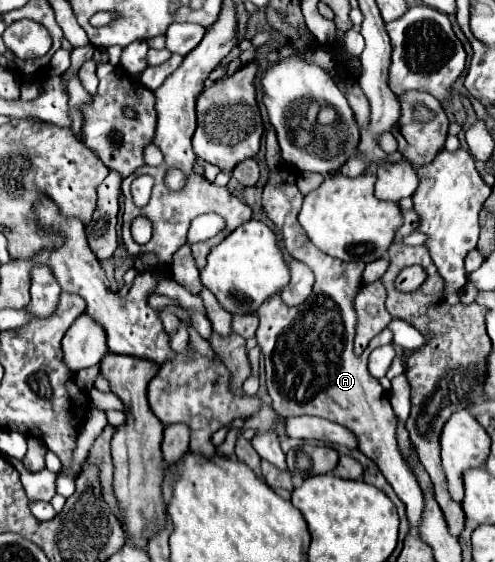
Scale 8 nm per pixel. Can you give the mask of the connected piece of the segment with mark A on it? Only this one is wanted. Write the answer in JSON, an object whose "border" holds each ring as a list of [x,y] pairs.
{"border":[[[281,163],[271,175],[269,181],[265,185],[263,191],[263,209],[267,213],[267,217],[281,229],[283,233],[283,241],[285,241],[285,249],[291,253],[293,259],[305,263],[309,269],[313,269],[313,273],[317,275],[315,279],[315,289],[311,293],[311,297],[299,305],[299,307],[287,307],[283,305],[283,301],[279,299],[279,295],[273,295],[269,301],[265,301],[257,315],[259,315],[259,329],[257,329],[257,343],[265,355],[265,375],[267,375],[267,389],[269,389],[269,397],[271,397],[271,405],[275,409],[275,413],[279,417],[299,417],[299,415],[317,415],[323,419],[331,419],[347,429],[351,429],[357,439],[359,439],[359,451],[363,451],[369,459],[373,459],[381,473],[385,475],[385,479],[389,481],[389,485],[393,487],[393,491],[397,493],[397,497],[405,503],[407,507],[407,519],[413,527],[417,527],[419,517],[423,513],[423,495],[419,489],[419,483],[415,481],[415,477],[411,475],[411,469],[407,469],[405,459],[401,457],[399,449],[397,449],[397,439],[395,439],[395,427],[397,427],[397,417],[391,409],[391,403],[387,399],[387,393],[383,391],[383,387],[379,385],[379,381],[375,377],[371,377],[368,371],[369,353],[375,347],[387,345],[391,343],[391,331],[381,331],[377,333],[371,343],[367,345],[367,349],[361,355],[355,355],[353,351],[353,339],[355,339],[355,325],[357,325],[357,317],[355,317],[355,305],[353,299],[361,289],[361,275],[365,269],[363,261],[339,261],[333,259],[329,255],[325,255],[303,233],[297,215],[303,203],[303,195],[299,193],[297,185],[295,185],[295,177],[297,177],[297,169],[293,165]]]}

